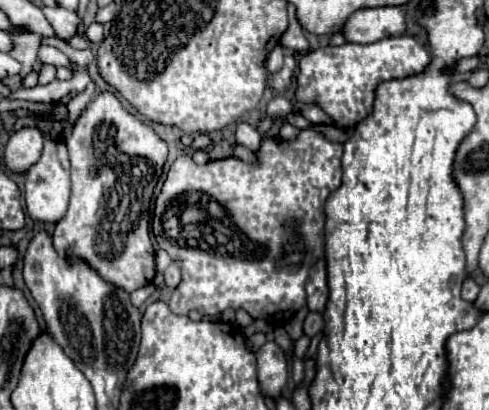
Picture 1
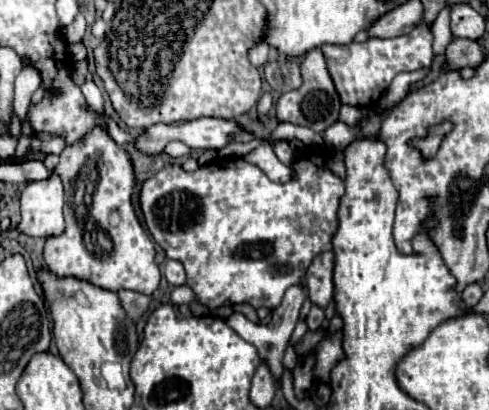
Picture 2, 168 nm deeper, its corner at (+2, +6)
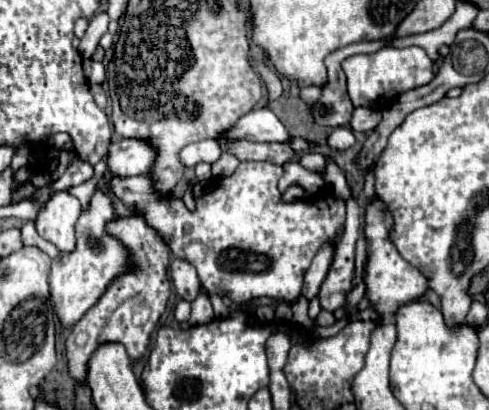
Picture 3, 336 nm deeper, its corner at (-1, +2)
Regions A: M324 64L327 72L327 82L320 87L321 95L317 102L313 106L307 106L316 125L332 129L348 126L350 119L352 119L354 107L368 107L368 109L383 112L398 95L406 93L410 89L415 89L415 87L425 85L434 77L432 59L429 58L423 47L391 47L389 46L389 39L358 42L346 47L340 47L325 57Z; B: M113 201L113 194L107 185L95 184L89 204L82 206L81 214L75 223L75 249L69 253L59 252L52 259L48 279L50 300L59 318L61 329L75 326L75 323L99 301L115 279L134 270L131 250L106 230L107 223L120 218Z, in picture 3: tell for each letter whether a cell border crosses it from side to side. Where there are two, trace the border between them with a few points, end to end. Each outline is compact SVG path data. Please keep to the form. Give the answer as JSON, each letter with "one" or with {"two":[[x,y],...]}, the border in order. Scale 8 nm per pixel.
{"A":{"two":[[388,45],[372,52],[350,54],[340,64],[345,76],[346,92],[354,106]]},"B":"one"}

